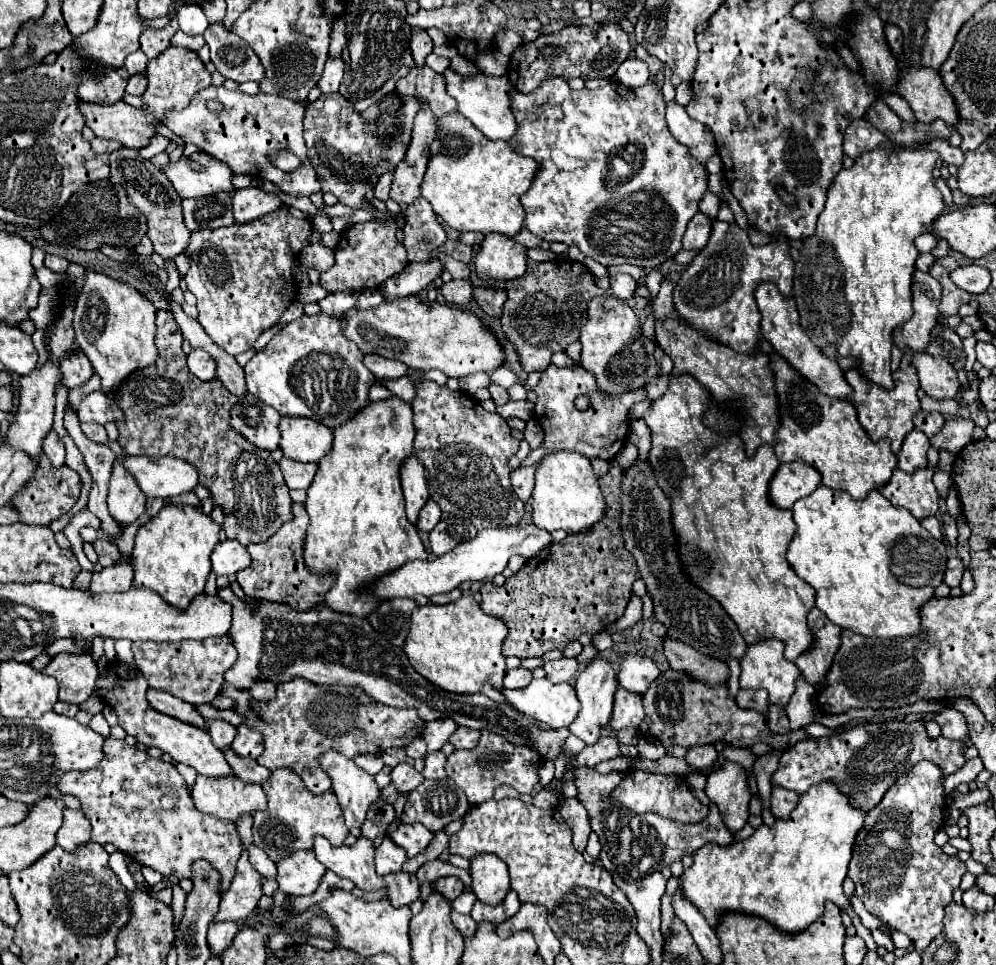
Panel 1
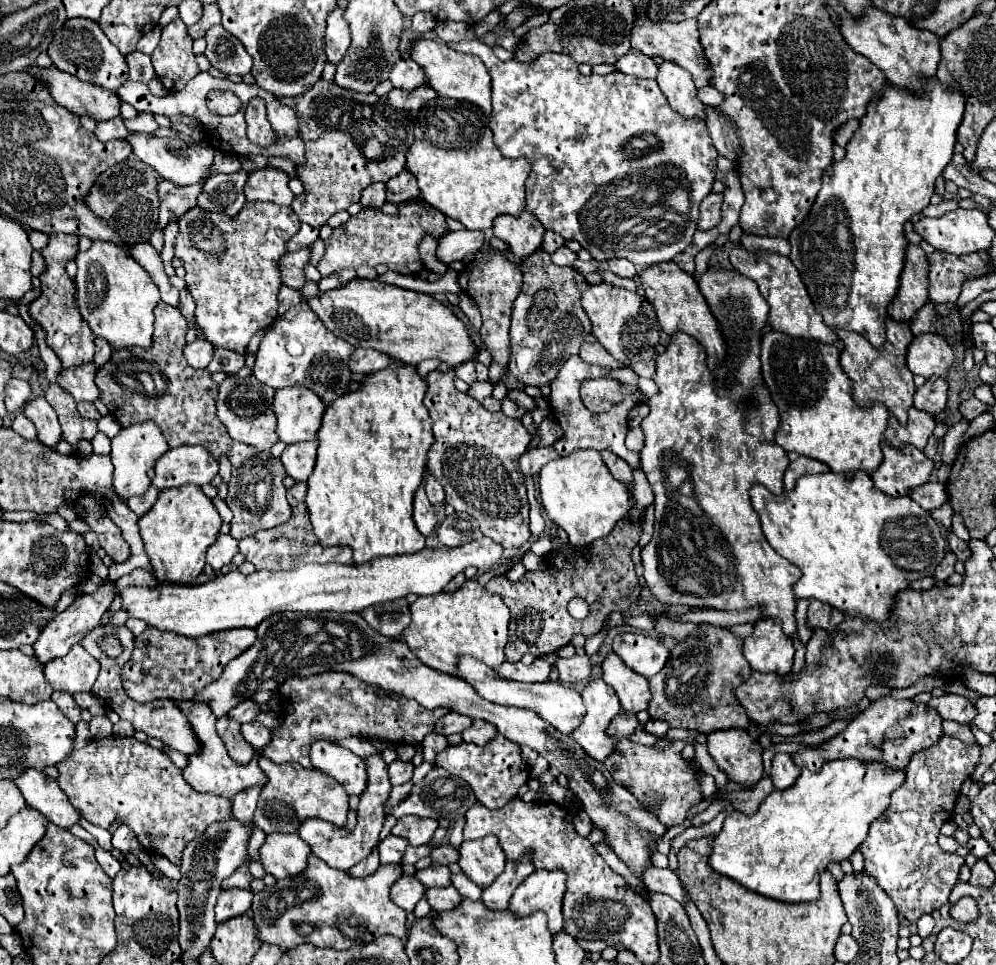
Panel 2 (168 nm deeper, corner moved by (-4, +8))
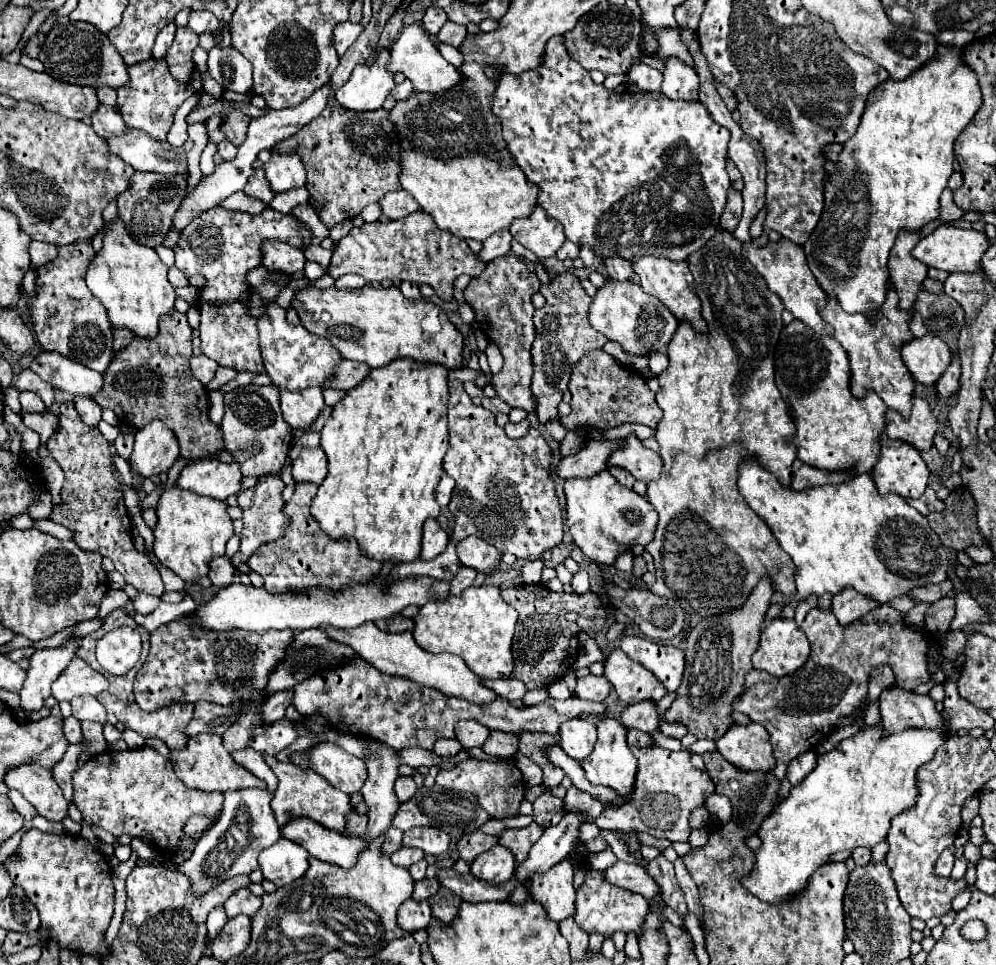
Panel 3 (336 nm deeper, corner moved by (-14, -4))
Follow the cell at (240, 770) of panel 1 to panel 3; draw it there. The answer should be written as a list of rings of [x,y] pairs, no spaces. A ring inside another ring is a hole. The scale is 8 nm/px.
[[[194,614],[182,616],[178,620],[172,620],[170,624],[160,626],[152,632],[150,638],[150,652],[144,662],[144,666],[138,670],[134,680],[134,698],[138,706],[146,712],[160,710],[160,706],[168,706],[170,702],[198,702],[208,700],[216,702],[220,706],[232,706],[234,702],[240,702],[240,712],[236,722],[222,734],[224,748],[228,752],[242,750],[248,746],[248,740],[252,738],[252,732],[256,728],[254,710],[264,704],[266,696],[258,696],[258,692],[264,692],[268,686],[268,676],[276,670],[276,666],[286,656],[286,648],[294,640],[294,630],[268,630],[268,632],[248,632],[248,630],[206,630],[200,626],[200,622],[194,618]]]

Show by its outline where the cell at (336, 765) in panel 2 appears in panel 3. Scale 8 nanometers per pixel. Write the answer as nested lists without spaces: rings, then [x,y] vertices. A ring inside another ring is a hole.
[[[330,742],[308,750],[308,766],[346,794],[360,792],[366,780],[366,764]]]

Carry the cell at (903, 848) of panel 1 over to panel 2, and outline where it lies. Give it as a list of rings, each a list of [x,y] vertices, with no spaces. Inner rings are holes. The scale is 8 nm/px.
[[[942,736],[936,746],[930,746],[922,752],[916,752],[906,766],[904,784],[892,794],[892,800],[886,812],[870,824],[870,832],[866,840],[860,844],[860,852],[864,856],[864,872],[876,878],[878,886],[890,896],[898,914],[902,914],[908,922],[916,922],[924,914],[932,914],[942,904],[948,902],[950,890],[958,882],[958,872],[964,866],[964,858],[958,854],[950,854],[940,850],[938,836],[944,822],[952,818],[952,806],[956,804],[962,782],[972,774],[976,762],[980,758],[980,746],[968,748],[954,736]]]

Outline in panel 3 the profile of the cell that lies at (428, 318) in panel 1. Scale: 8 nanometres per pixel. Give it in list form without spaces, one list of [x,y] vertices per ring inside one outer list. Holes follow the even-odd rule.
[[[366,284],[358,290],[318,290],[308,286],[294,294],[290,306],[298,312],[300,324],[308,332],[324,336],[346,360],[364,362],[370,368],[386,366],[396,358],[438,362],[450,370],[462,366],[462,334],[446,318],[446,312],[425,299],[404,298],[398,286],[374,288]]]

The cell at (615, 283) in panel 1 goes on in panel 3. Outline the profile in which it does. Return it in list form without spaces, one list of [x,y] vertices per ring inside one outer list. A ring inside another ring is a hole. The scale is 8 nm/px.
[[[604,258],[604,266],[606,266],[606,272],[610,278],[614,280],[630,280],[632,278],[632,266],[630,262],[626,262],[624,258]]]

